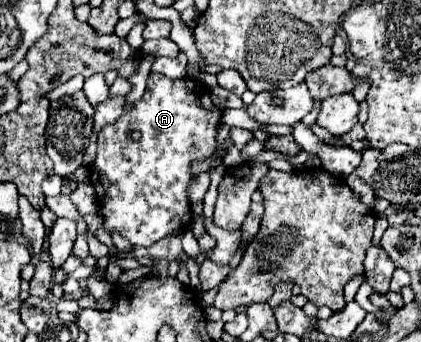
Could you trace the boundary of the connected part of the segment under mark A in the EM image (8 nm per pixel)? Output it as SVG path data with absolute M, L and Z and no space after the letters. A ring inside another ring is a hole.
M150 73L150 77L148 77L148 87L146 87L142 99L134 101L132 107L130 107L130 109L128 109L128 111L126 111L116 123L106 125L106 127L100 131L100 135L98 135L96 161L92 163L92 167L90 167L90 175L88 175L88 177L90 177L90 183L92 183L94 189L96 189L98 205L100 205L100 213L104 213L104 227L106 227L108 231L118 231L118 233L122 233L132 245L140 245L140 247L150 247L150 245L154 245L156 241L160 241L160 239L172 235L174 231L178 233L178 231L186 229L188 223L192 221L192 211L190 211L190 201L188 201L188 183L196 177L196 175L192 173L190 165L192 165L194 161L204 161L204 159L208 159L208 157L212 157L212 155L216 153L216 149L218 149L216 135L218 135L220 119L222 119L222 109L216 107L216 105L212 103L212 99L210 99L210 89L208 89L206 85L202 85L198 79L194 79L194 77L168 79L168 77L164 77L162 73ZM134 129L142 133L142 137L140 137L138 141L128 139L128 133L134 131Z

